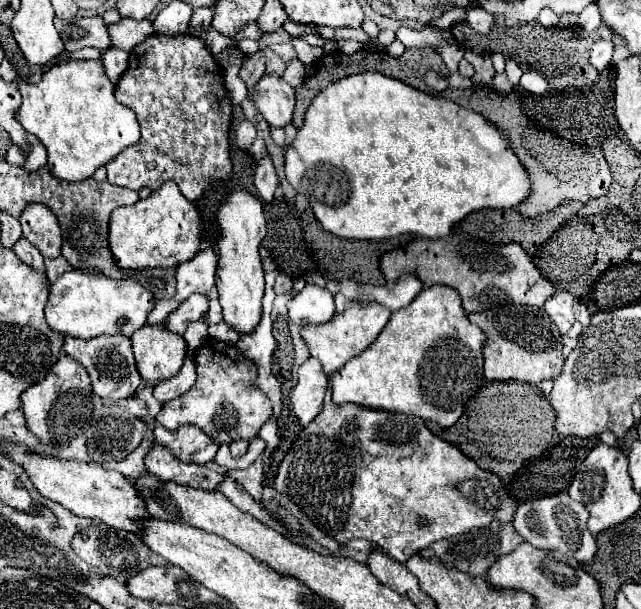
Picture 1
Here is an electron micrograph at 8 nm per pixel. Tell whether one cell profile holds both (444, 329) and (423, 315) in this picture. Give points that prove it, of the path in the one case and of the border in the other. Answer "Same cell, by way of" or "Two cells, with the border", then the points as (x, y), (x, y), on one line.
Same cell, by way of (434, 325)

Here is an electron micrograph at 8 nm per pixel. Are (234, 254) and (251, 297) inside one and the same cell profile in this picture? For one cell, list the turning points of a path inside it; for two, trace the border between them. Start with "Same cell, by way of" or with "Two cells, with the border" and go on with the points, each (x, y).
Same cell, by way of (233, 276)

